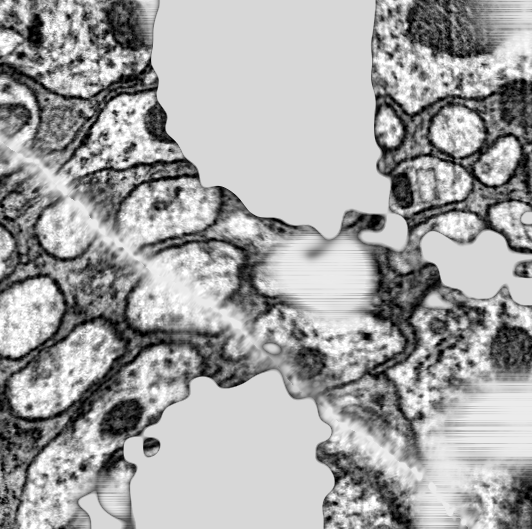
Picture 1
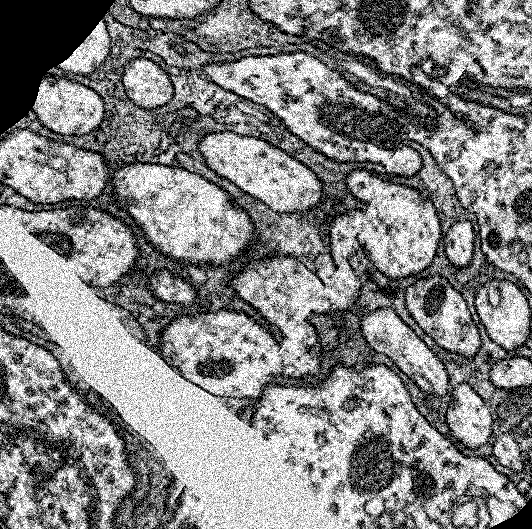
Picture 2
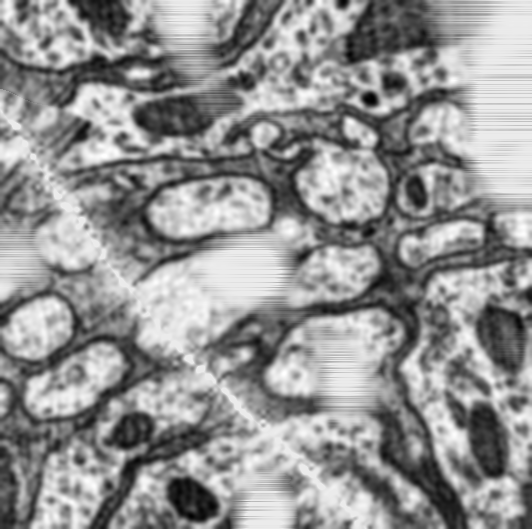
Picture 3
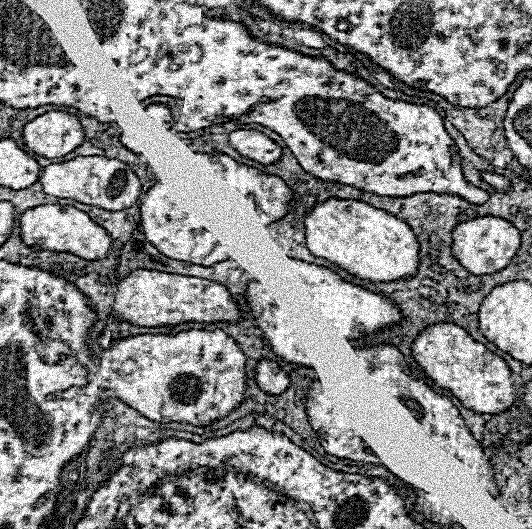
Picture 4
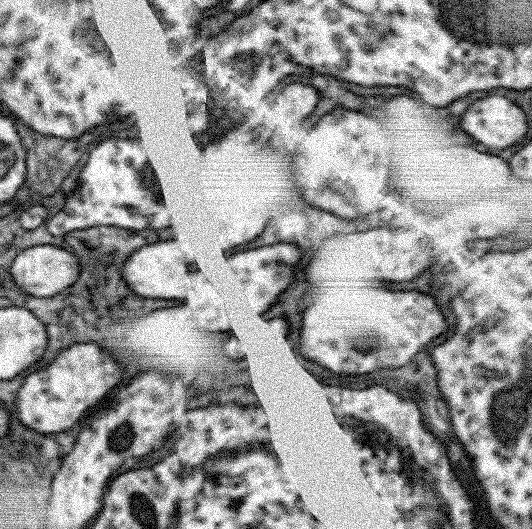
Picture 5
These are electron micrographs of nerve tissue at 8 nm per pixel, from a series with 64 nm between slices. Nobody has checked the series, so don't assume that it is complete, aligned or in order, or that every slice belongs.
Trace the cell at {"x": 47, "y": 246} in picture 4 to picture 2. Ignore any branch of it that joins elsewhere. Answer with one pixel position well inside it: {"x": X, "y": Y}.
{"x": 385, "y": 333}

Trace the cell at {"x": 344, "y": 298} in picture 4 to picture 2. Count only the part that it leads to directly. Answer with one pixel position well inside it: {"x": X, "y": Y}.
{"x": 187, "y": 214}

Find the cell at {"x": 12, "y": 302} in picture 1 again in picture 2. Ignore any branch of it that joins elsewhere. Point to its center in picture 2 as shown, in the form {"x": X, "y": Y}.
{"x": 59, "y": 105}

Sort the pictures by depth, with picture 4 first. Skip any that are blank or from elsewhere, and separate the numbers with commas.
4, 5, 1, 3, 2

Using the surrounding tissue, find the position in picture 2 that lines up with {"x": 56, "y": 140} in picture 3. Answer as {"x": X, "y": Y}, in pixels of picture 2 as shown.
{"x": 207, "y": 49}

